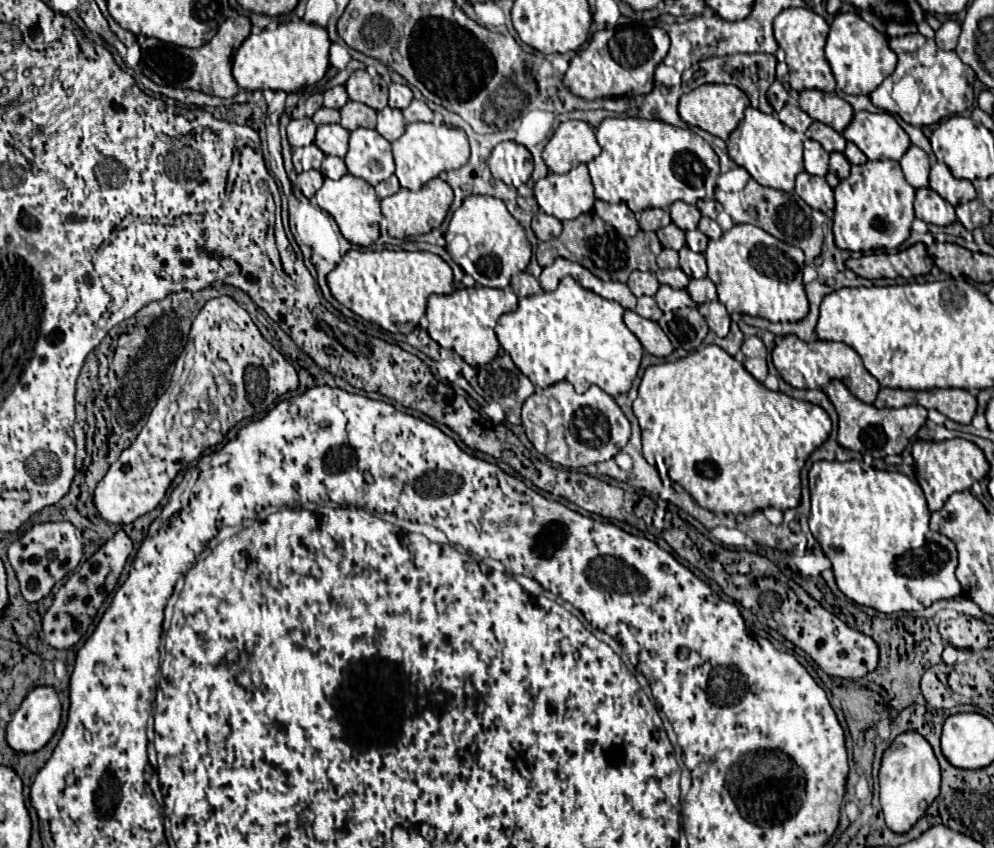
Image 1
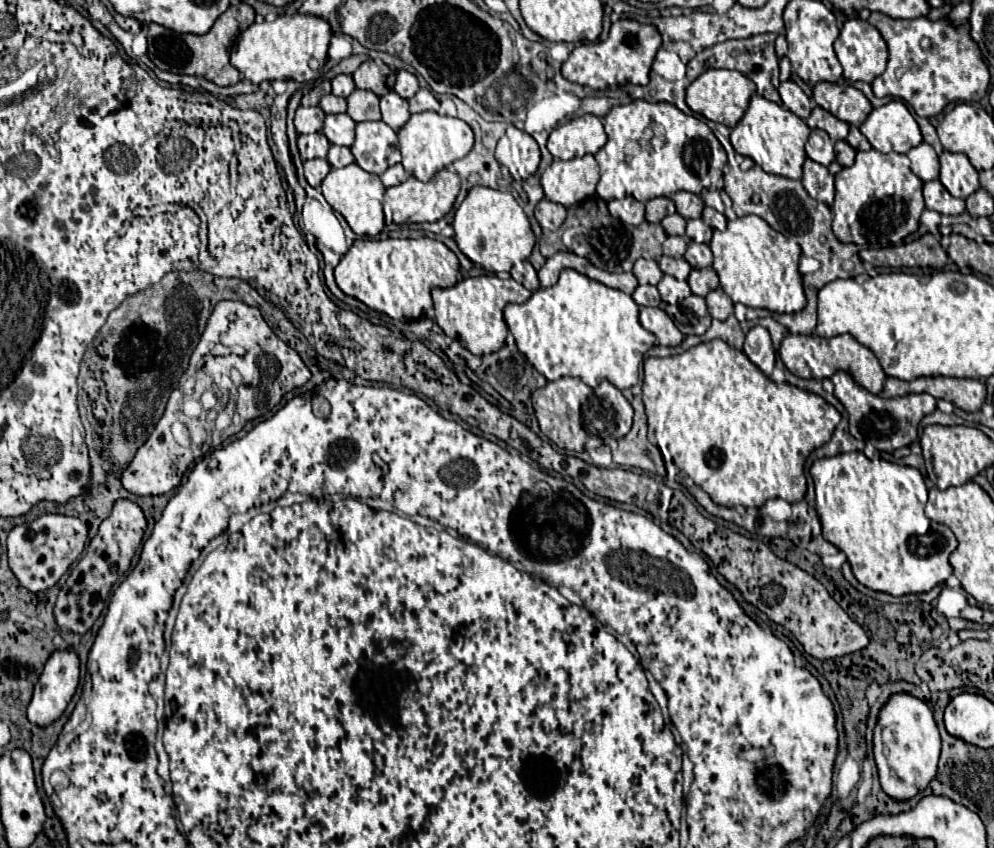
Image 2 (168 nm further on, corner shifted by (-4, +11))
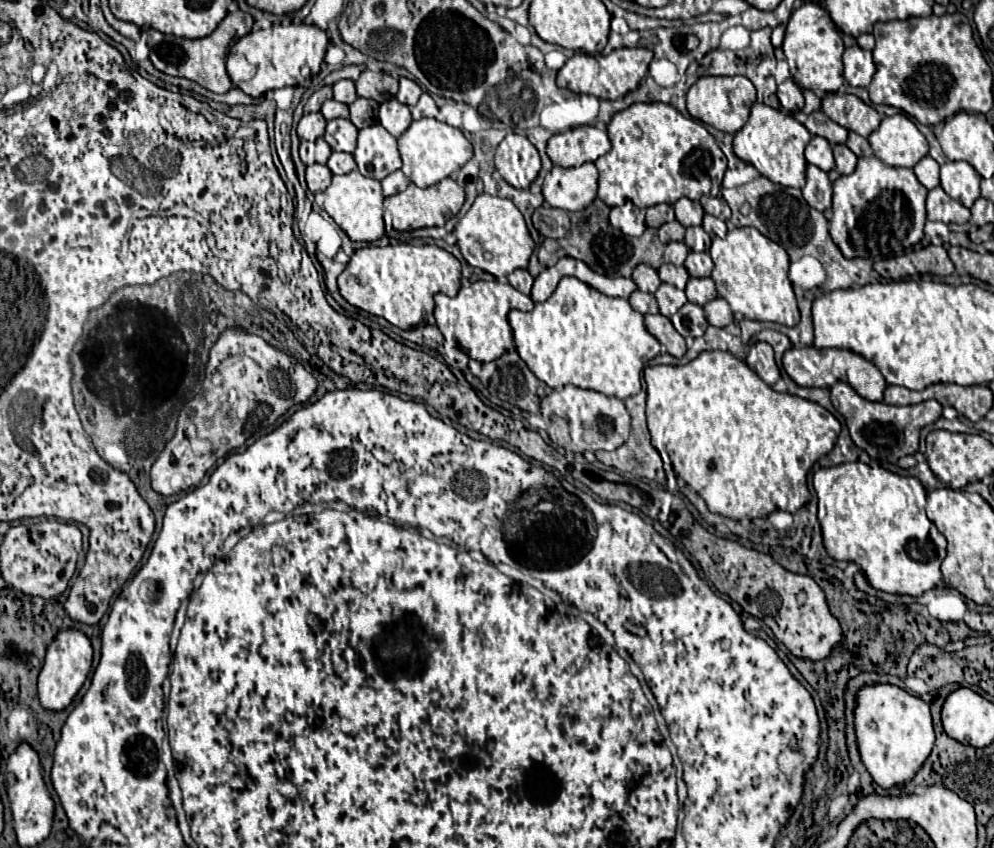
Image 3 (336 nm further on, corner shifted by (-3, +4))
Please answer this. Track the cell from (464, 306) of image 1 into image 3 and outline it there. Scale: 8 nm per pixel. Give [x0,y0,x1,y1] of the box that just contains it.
[435,281,533,363]

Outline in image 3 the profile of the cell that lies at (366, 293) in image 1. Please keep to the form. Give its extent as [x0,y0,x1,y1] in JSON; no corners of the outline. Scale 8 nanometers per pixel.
[339,243,461,329]

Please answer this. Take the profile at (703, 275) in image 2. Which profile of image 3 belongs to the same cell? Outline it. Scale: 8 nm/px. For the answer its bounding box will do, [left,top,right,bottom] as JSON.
[685,277,717,305]

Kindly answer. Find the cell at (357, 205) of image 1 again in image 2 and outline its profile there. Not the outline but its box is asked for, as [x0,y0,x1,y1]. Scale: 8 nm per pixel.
[320,164,384,236]

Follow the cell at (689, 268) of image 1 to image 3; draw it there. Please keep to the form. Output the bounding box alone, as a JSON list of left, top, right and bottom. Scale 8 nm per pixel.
[685,249,713,277]

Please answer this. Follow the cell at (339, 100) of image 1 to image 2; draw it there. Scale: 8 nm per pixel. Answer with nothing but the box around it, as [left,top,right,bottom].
[332,74,354,98]

